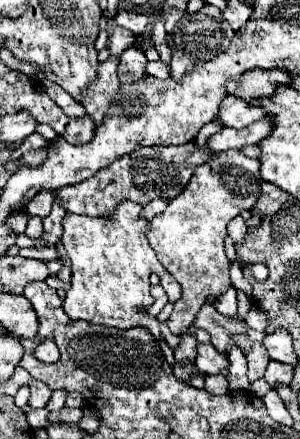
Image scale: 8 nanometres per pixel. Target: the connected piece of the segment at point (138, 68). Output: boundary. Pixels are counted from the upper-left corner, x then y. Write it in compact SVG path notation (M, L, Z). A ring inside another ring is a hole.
M128 47L120 55L120 63L118 63L118 79L120 79L120 83L142 81L146 77L146 73L144 73L146 63L148 63L146 55L140 49Z

